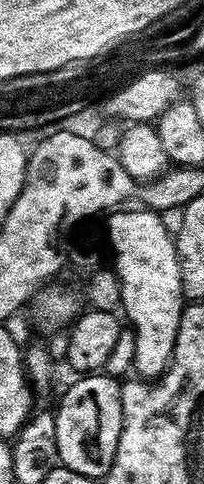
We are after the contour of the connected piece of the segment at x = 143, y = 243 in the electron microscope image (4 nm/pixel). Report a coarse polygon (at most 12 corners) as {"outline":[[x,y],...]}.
{"outline":[[153,209],[111,212],[108,239],[139,378],[174,360],[178,247]]}

